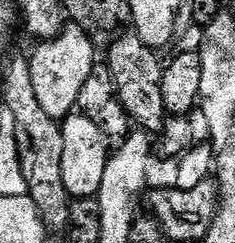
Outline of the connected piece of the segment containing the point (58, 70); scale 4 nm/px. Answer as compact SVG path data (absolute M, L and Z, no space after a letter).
M63 27L62 33L37 45L38 49L28 56L32 74L32 90L36 90L36 102L44 106L44 114L56 121L63 121L77 109L80 89L92 74L96 63L96 49L83 28Z

